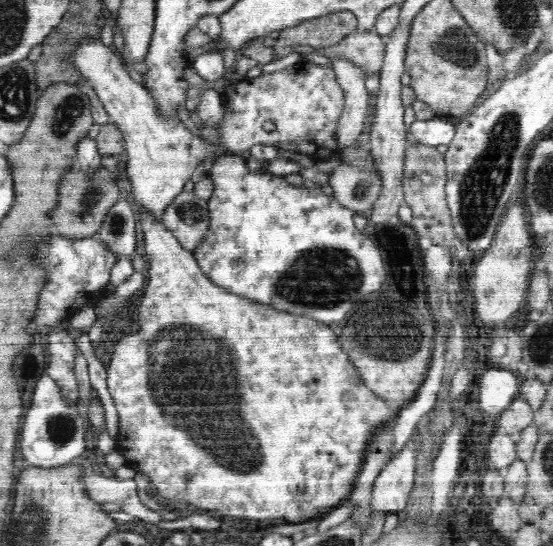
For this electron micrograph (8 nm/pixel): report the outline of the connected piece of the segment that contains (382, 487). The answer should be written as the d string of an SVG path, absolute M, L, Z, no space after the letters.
M410 436L402 450L396 453L386 468L376 477L372 486L372 502L370 509L378 512L403 511L410 492L414 488L414 476L416 476L416 453L418 452L418 440L416 436Z

